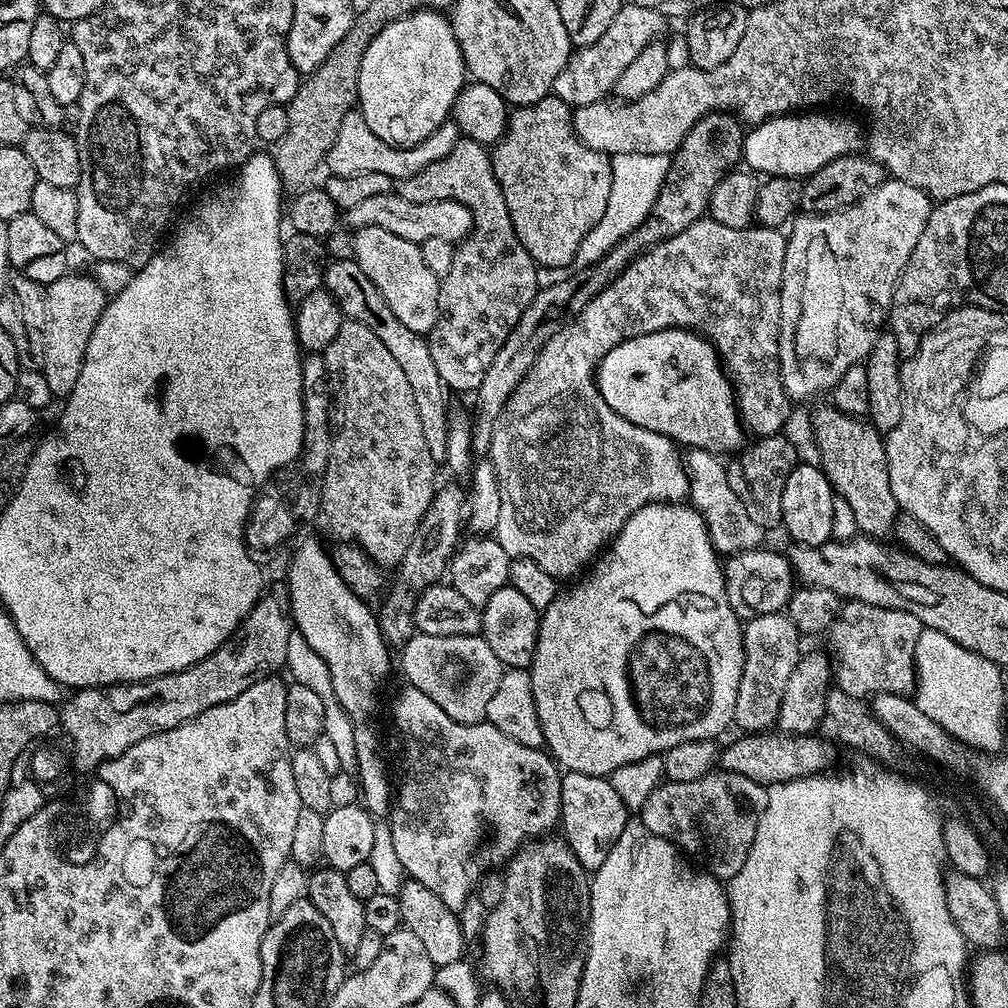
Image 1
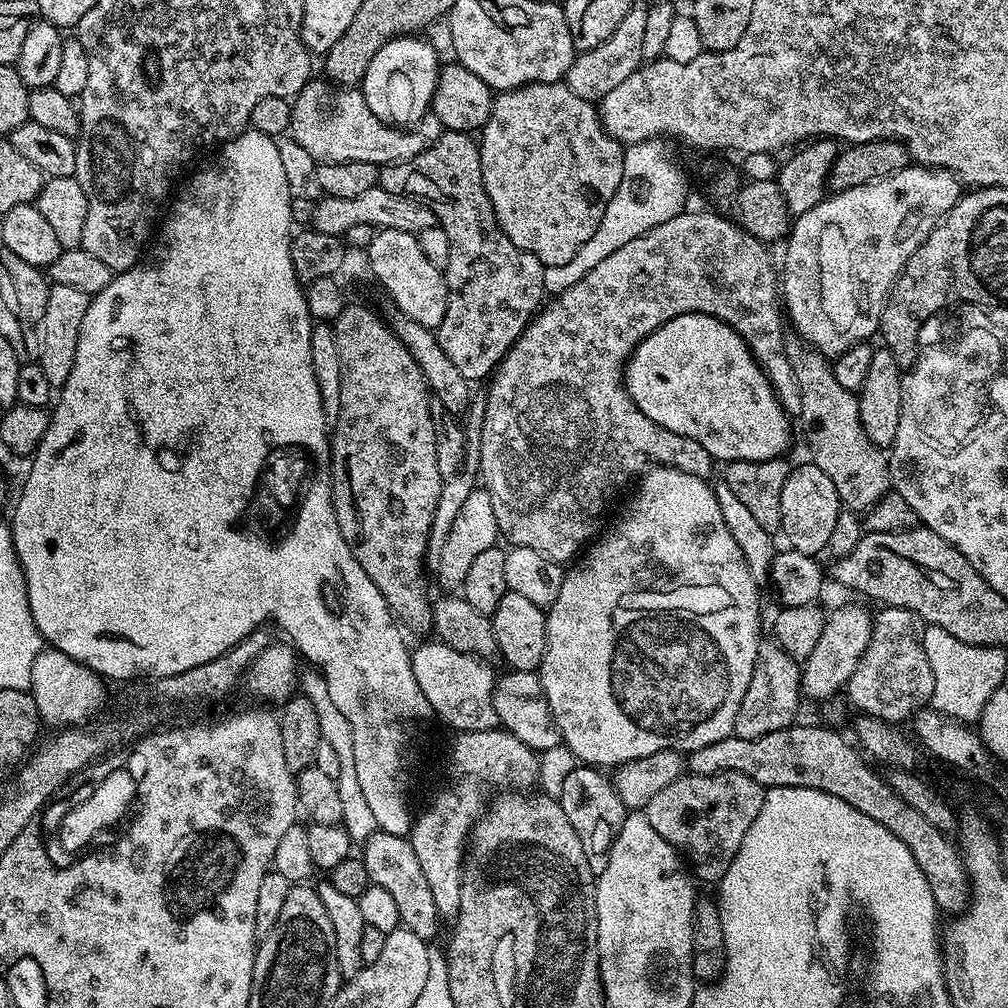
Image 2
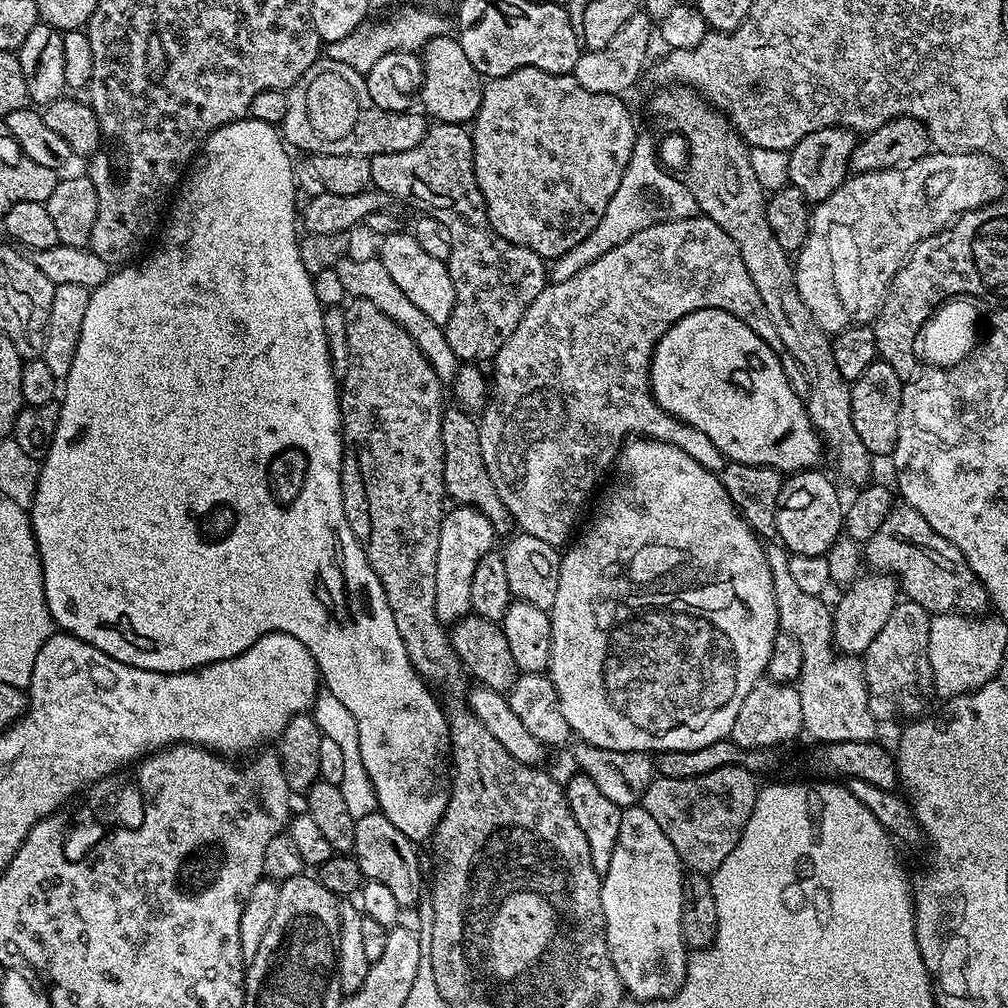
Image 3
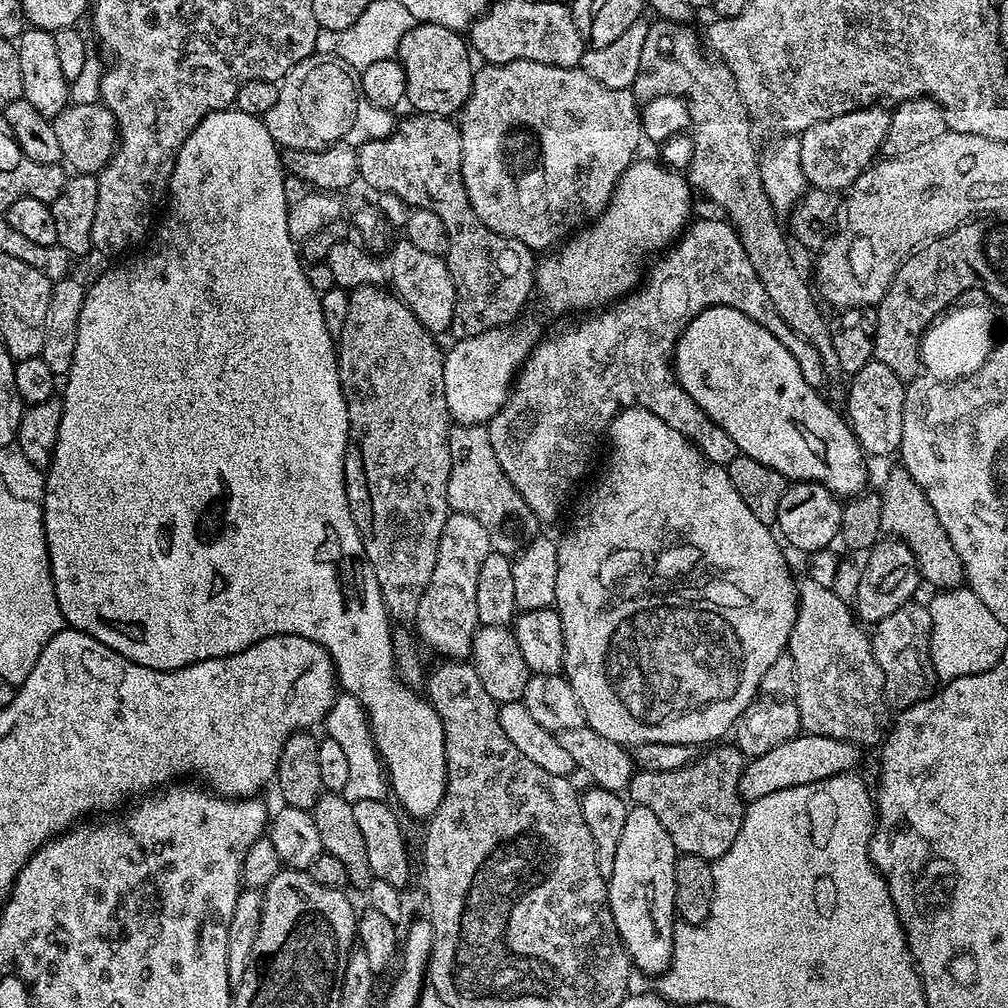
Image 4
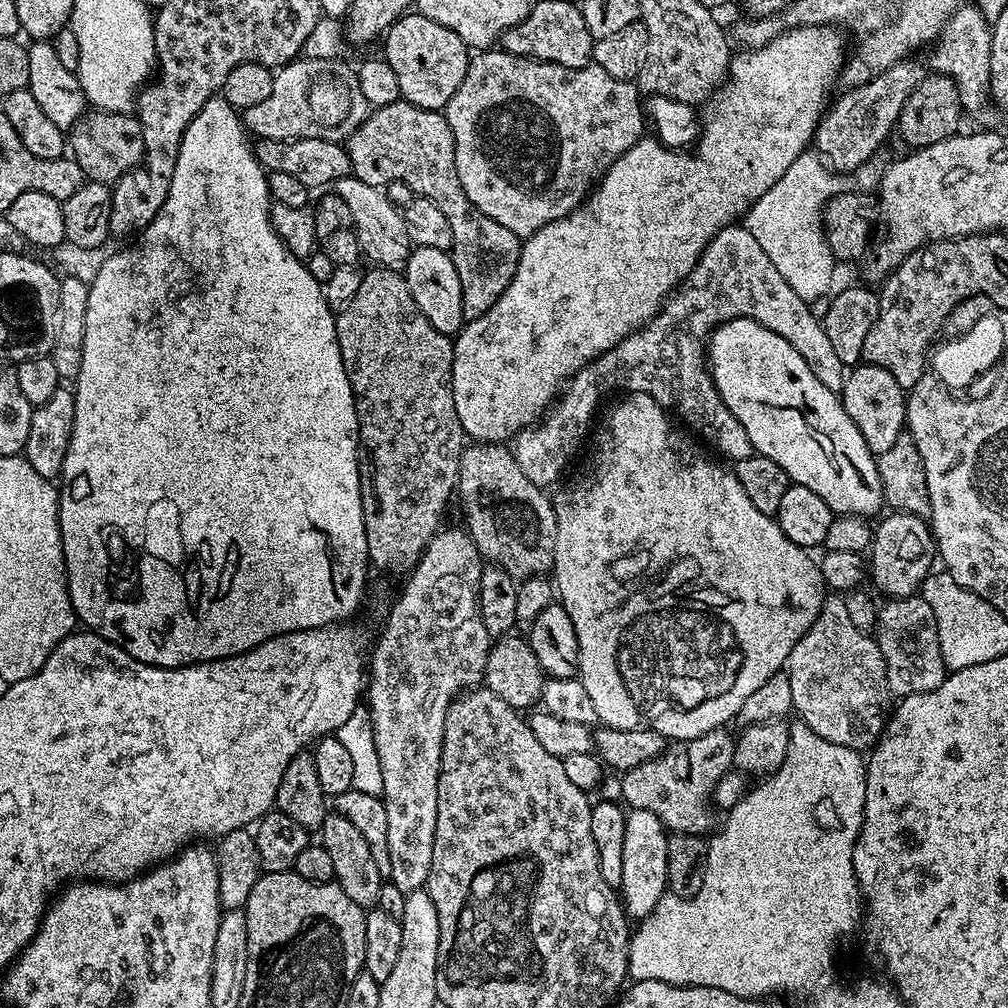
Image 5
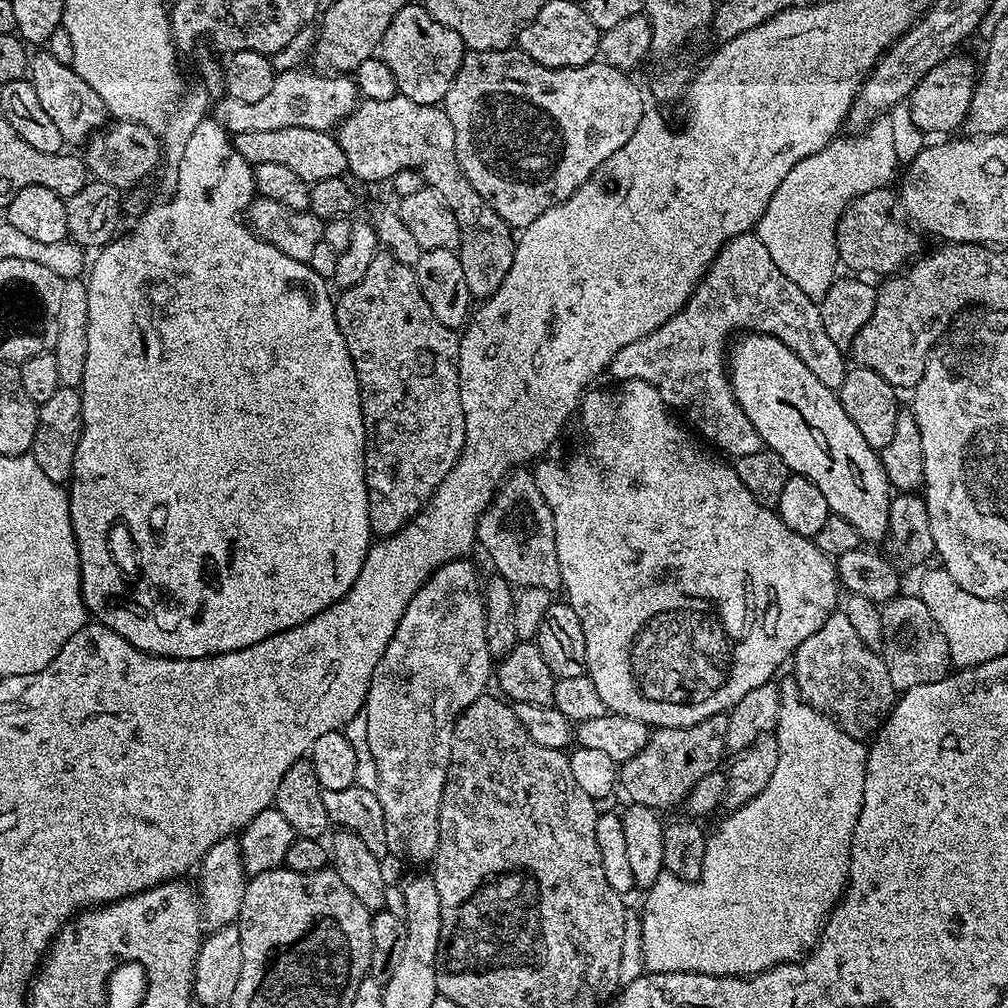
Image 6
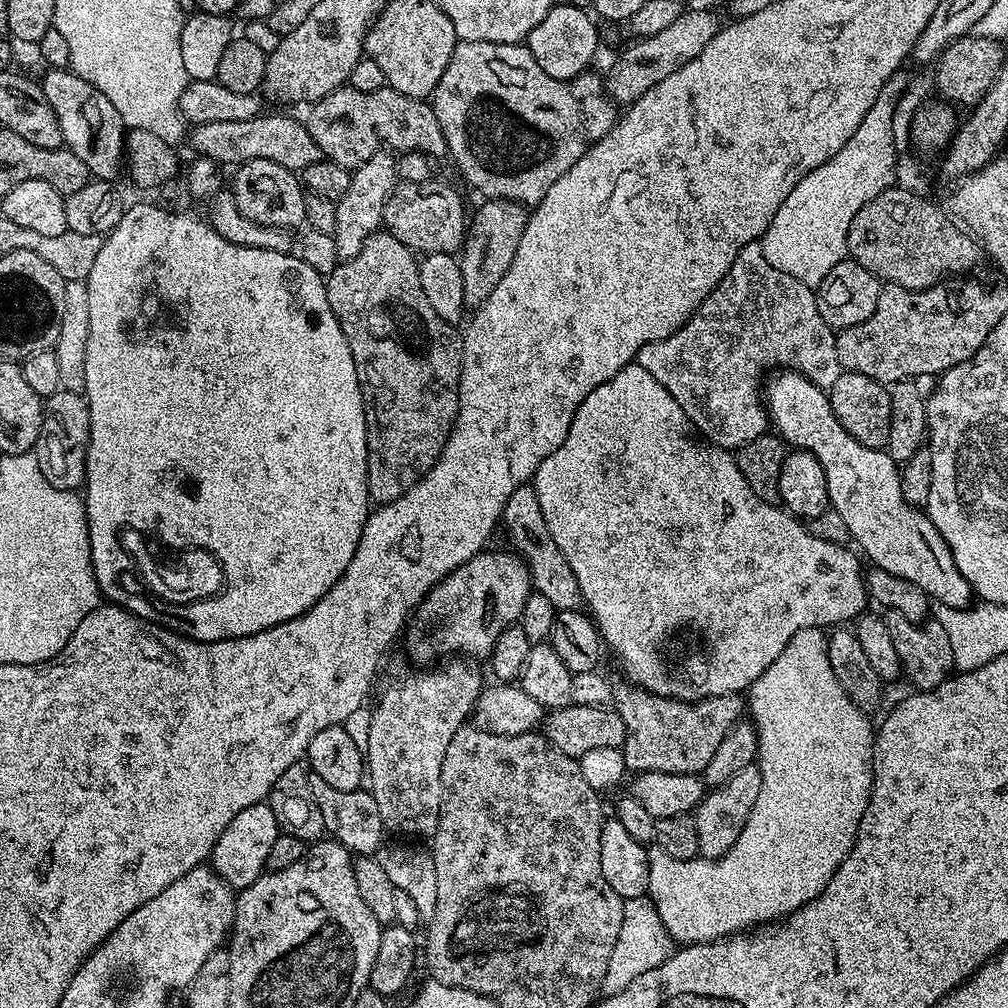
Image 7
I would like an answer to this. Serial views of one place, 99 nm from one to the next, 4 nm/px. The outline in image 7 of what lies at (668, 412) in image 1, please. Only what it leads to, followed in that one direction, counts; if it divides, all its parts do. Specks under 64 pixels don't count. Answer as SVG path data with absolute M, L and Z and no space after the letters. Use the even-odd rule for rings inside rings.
M784 370L773 376L776 377L772 381L769 379L766 384L766 407L771 427L775 429L781 440L790 444L792 440L793 449L807 450L810 454L814 454L814 458L818 458L818 462L822 462L831 511L842 514L848 527L849 537L854 539L854 544L856 540L855 547L865 557L868 555L875 567L890 570L890 574L898 574L898 578L906 578L906 582L914 582L918 590L928 595L929 601L936 603L937 600L937 605L945 608L969 607L974 600L970 582L962 578L952 557L952 551L946 546L943 538L936 535L936 527L932 519L921 509L907 504L902 498L897 461L893 460L887 451L862 446L850 434L846 434L842 422L838 422L834 414L825 389L819 388L805 376L799 376L797 372Z

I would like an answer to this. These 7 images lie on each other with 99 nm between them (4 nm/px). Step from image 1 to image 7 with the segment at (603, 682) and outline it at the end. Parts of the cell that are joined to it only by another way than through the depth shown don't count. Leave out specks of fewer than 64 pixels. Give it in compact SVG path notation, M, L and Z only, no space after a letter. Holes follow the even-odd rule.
M635 362L618 370L610 382L602 382L602 386L586 394L586 402L578 406L574 422L570 422L566 442L562 442L562 446L558 446L558 450L554 450L554 454L538 466L534 487L538 494L538 506L542 506L542 514L546 518L546 530L550 530L550 538L554 538L554 546L562 550L566 562L570 562L574 578L578 578L580 599L586 608L588 604L587 611L596 621L601 641L607 651L609 648L620 659L628 675L625 677L637 688L644 688L655 696L691 702L722 694L747 693L752 683L768 669L770 662L786 650L786 642L790 642L800 628L828 630L843 625L843 620L855 621L869 607L868 588L864 584L865 569L860 568L861 557L851 547L814 538L791 512L762 502L758 494L750 490L750 482L742 478L735 455L697 435L682 406L670 398L670 390L666 390L654 374L642 370L642 366Z

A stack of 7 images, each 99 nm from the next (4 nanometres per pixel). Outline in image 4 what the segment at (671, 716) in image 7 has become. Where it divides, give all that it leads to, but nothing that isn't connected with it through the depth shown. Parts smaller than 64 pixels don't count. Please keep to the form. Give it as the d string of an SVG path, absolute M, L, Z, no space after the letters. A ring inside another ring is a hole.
M732 742L717 743L705 752L708 752L705 756L704 753L697 755L694 762L690 762L678 770L633 771L632 781L628 783L626 789L626 796L633 805L646 806L646 810L651 810L657 816L658 822L662 822L666 834L670 834L677 853L697 855L698 858L714 862L719 856L726 854L726 850L730 850L730 846L734 846L734 838L738 838L738 830L742 830L746 801L740 797L738 782L744 773L746 757Z

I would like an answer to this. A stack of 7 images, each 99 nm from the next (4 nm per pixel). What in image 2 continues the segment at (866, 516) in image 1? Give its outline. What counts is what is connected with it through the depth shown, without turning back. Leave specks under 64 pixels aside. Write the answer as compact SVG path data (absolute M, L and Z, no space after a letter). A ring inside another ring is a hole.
M799 334L785 335L784 349L786 358L790 358L790 366L794 366L798 390L802 394L798 419L812 451L811 463L816 464L830 482L834 482L834 490L838 490L843 507L863 514L890 491L889 457L885 449L866 438L860 417L860 397L846 390L846 386L834 378L829 357L823 356Z

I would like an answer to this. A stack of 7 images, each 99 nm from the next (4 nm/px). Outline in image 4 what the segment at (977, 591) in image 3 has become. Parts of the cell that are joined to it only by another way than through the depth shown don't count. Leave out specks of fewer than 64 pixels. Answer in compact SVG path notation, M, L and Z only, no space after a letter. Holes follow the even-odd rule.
M896 466L892 477L884 484L884 492L880 496L886 517L886 532L889 537L899 538L911 548L920 566L921 577L933 584L933 589L947 590L959 588L965 583L962 558L958 558L958 550L954 550L954 542L946 534L942 522L938 522L938 514L934 514L934 506L930 506L930 498L914 482L914 478L903 466Z

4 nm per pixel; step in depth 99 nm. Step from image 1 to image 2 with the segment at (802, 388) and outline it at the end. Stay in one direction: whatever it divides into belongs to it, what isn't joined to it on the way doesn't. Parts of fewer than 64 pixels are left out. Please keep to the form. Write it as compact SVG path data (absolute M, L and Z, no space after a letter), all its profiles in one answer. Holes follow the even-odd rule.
M909 166L898 170L892 176L883 176L881 180L872 180L868 184L859 184L853 188L847 188L841 192L832 192L825 195L823 200L818 202L806 214L795 217L794 223L786 237L788 253L784 256L784 276L782 272L782 298L784 298L786 314L792 318L792 324L797 333L803 336L812 347L816 348L823 356L835 358L842 355L846 350L853 348L855 344L871 341L877 335L884 303L888 301L888 293L892 290L892 285L900 277L900 272L906 266L906 262L926 242L926 238L934 231L943 220L944 215L951 210L962 195L962 181L954 172L949 172L946 168L934 168L931 166Z

